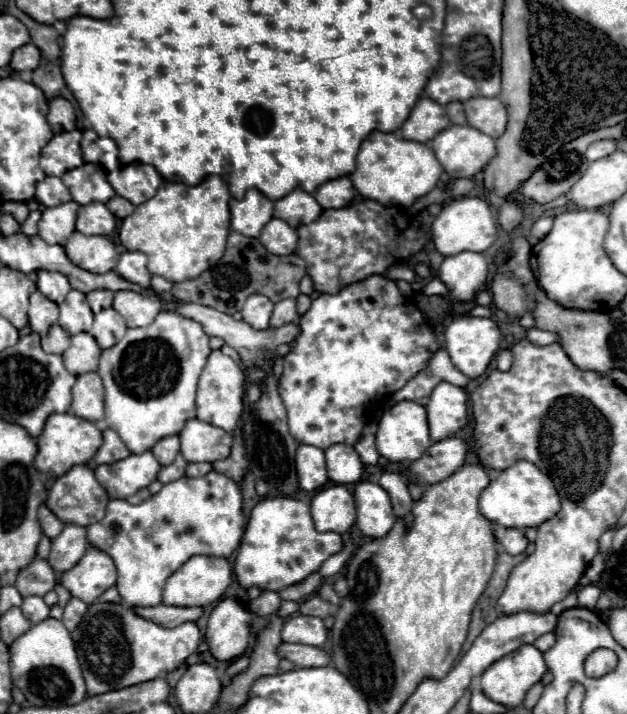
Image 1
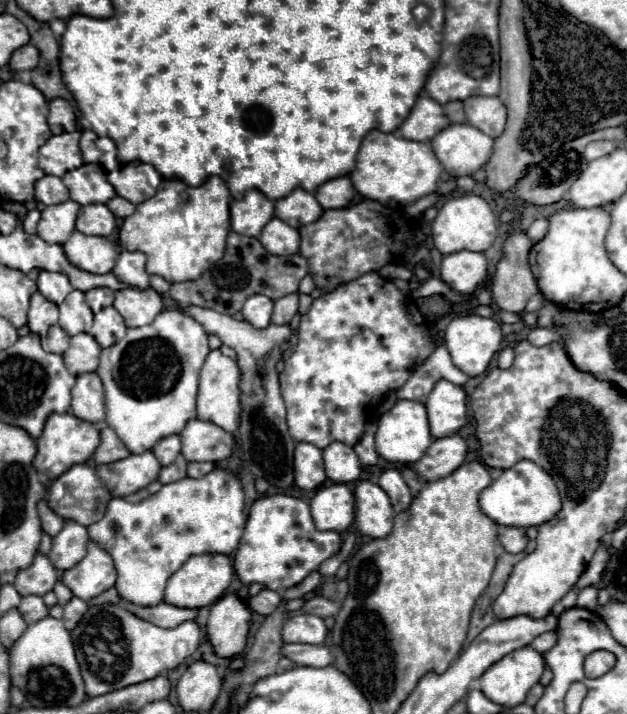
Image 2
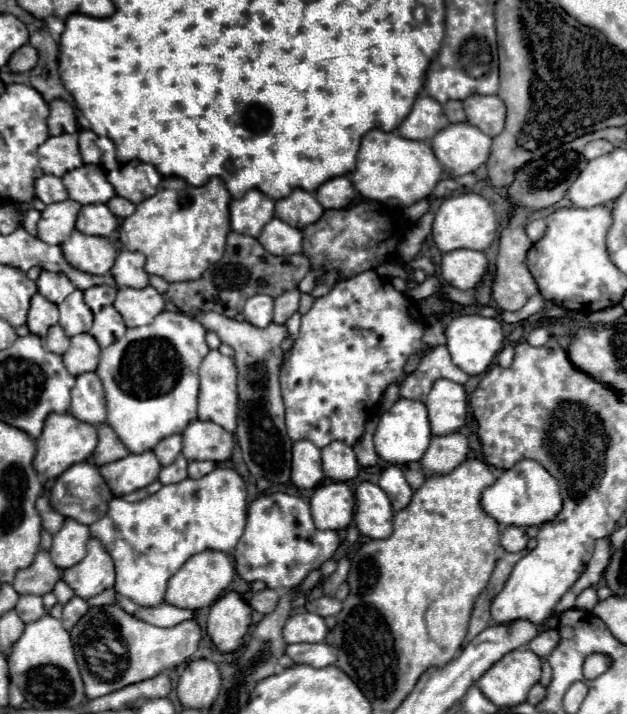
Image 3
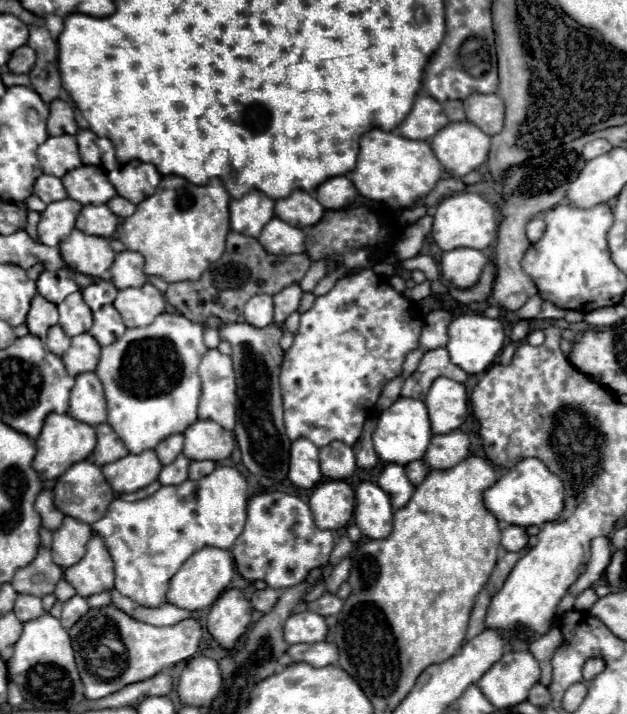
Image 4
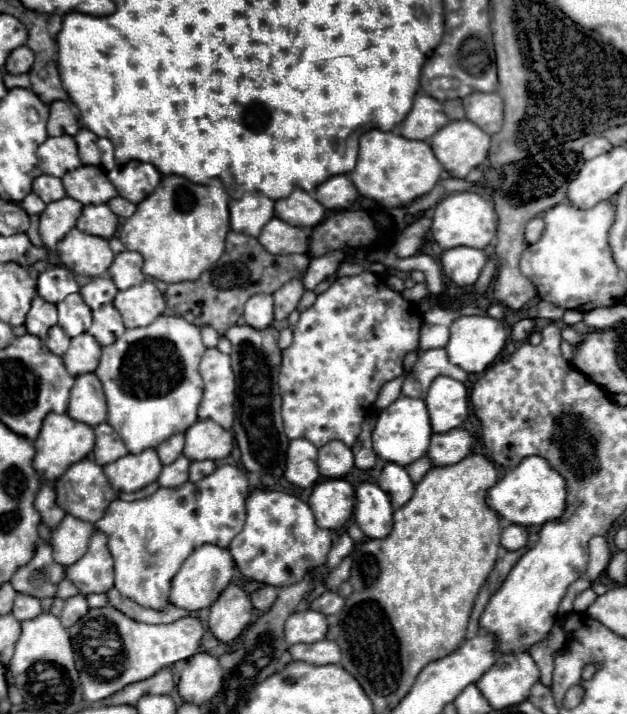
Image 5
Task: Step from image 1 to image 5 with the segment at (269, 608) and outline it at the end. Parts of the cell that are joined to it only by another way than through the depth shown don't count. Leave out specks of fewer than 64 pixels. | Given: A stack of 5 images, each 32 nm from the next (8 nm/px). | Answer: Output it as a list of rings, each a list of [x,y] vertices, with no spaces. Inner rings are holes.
[[[264,586],[264,588],[256,590],[250,598],[252,598],[252,604],[254,604],[256,610],[260,610],[260,612],[268,612],[268,608],[272,608],[276,596],[278,596],[278,590],[276,590],[276,588],[272,588],[272,586]]]

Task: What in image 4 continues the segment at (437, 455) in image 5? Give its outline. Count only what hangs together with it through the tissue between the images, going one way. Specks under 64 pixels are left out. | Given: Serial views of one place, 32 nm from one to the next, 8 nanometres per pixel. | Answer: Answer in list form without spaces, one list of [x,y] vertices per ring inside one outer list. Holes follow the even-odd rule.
[[[460,430],[450,434],[438,434],[432,436],[426,456],[422,460],[428,466],[428,470],[448,470],[468,456],[468,446],[470,440]]]

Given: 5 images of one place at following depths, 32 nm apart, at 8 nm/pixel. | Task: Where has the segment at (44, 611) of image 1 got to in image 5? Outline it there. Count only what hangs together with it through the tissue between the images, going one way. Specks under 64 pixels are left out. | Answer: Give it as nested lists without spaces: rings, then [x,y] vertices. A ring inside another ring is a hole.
[[[18,594],[16,602],[14,602],[14,608],[12,608],[12,614],[20,622],[22,620],[32,620],[32,618],[36,618],[36,616],[42,614],[40,600],[34,598],[34,596],[28,596],[28,594]]]

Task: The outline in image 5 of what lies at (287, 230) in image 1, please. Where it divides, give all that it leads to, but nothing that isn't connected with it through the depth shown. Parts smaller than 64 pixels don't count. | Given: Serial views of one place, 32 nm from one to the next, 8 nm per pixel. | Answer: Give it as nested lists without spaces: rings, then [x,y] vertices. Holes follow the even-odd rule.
[[[272,218],[260,234],[260,244],[272,254],[304,254],[308,236],[302,228],[292,228],[280,218]]]

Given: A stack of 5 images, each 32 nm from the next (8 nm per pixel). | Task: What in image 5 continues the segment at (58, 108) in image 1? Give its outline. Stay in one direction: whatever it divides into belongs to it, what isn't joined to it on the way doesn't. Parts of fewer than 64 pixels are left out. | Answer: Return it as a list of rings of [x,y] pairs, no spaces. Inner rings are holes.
[[[56,100],[50,104],[50,118],[48,118],[48,136],[62,136],[70,134],[74,136],[80,130],[78,120],[70,106],[62,100]]]

